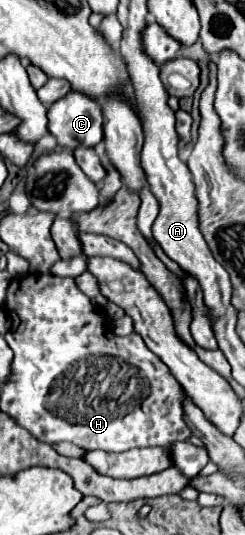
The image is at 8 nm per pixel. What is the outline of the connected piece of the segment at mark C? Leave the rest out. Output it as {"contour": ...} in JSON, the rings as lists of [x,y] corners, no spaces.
{"contour":[[[68,92],[64,98],[56,100],[48,110],[48,132],[58,138],[58,144],[74,150],[78,146],[96,146],[102,140],[102,108],[96,100],[82,92]]]}

